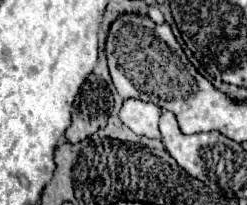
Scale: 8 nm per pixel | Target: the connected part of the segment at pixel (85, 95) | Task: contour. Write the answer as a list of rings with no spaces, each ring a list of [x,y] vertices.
[[[90,74],[76,98],[72,110],[72,124],[64,132],[66,140],[76,144],[98,132],[100,128],[104,128],[112,108],[114,108],[114,98],[108,84],[102,78]]]

